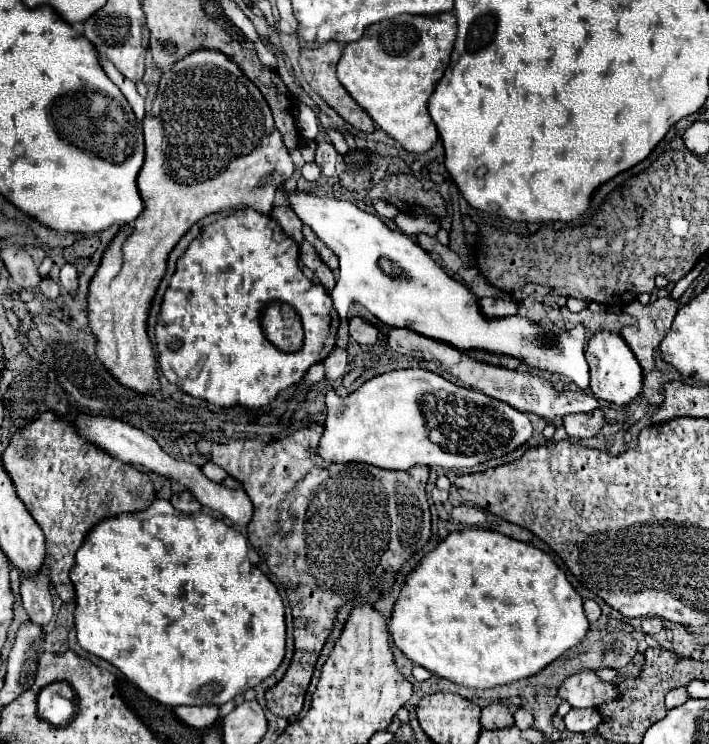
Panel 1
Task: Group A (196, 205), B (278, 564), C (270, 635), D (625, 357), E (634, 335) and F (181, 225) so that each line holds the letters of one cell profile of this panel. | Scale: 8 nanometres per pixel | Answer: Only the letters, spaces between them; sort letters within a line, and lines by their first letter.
A F
B
C
D
E

